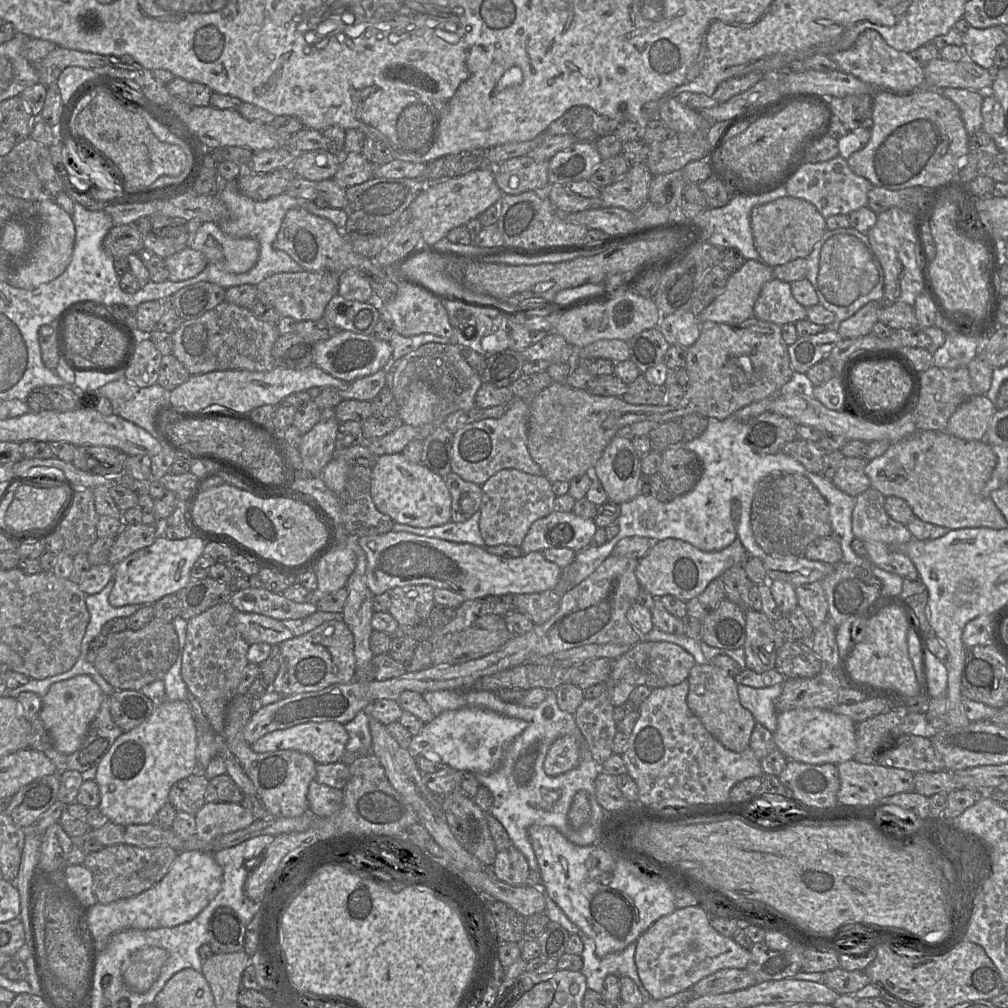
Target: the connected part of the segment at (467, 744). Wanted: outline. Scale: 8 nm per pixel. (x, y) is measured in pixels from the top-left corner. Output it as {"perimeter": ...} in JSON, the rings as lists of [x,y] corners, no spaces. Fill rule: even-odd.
{"perimeter":[[[463,707],[445,711],[424,724],[421,731],[412,737],[407,750],[415,758],[423,752],[433,751],[442,763],[459,772],[490,773],[499,767],[506,746],[527,726],[528,723],[519,718],[478,707]]]}

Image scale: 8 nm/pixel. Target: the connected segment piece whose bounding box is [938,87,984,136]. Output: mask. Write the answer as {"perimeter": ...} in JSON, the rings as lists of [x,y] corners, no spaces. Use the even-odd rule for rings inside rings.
{"perimeter":[[[950,87],[938,90],[958,107],[969,136],[982,130],[981,106],[984,99],[983,92]]]}

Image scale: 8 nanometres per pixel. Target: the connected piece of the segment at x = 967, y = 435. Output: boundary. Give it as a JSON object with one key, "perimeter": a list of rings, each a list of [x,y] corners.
{"perimeter":[[[974,395],[956,409],[945,431],[965,441],[985,440],[988,424],[995,411],[995,405],[986,395]]]}

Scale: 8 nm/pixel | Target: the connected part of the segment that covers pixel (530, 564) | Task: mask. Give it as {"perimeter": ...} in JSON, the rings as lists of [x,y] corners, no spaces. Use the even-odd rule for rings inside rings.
{"perimeter":[[[389,531],[356,539],[367,559],[366,582],[373,595],[409,585],[429,585],[458,593],[465,600],[503,594],[532,594],[553,590],[562,568],[547,561],[542,552],[505,558],[469,543],[456,543],[409,532]]]}

